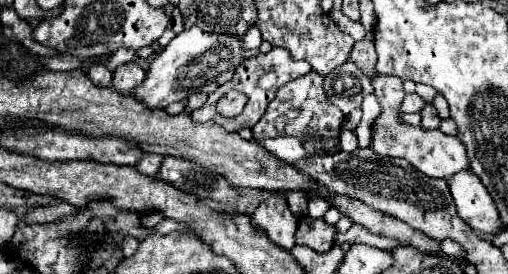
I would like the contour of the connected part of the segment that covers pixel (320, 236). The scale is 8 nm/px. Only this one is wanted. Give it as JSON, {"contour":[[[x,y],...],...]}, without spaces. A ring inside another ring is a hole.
{"contour":[[[301,216],[295,238],[297,238],[297,244],[309,246],[311,250],[323,254],[323,252],[329,252],[335,242],[335,226],[325,224],[323,218],[311,220],[309,216]]]}

